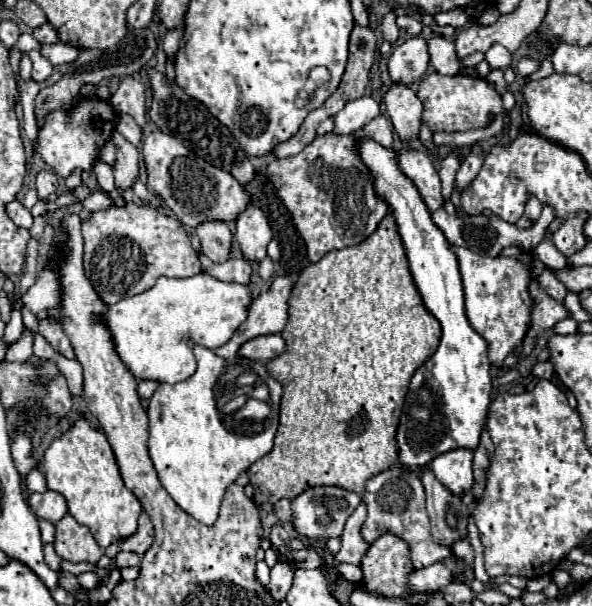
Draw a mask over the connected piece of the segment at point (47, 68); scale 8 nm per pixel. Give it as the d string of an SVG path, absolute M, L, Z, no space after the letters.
M28 51L26 53L30 59L32 59L32 63L34 63L34 71L32 71L32 79L34 81L44 81L44 79L48 79L50 75L52 75L52 65L50 65L50 61L46 61L42 55L40 55L40 51Z

